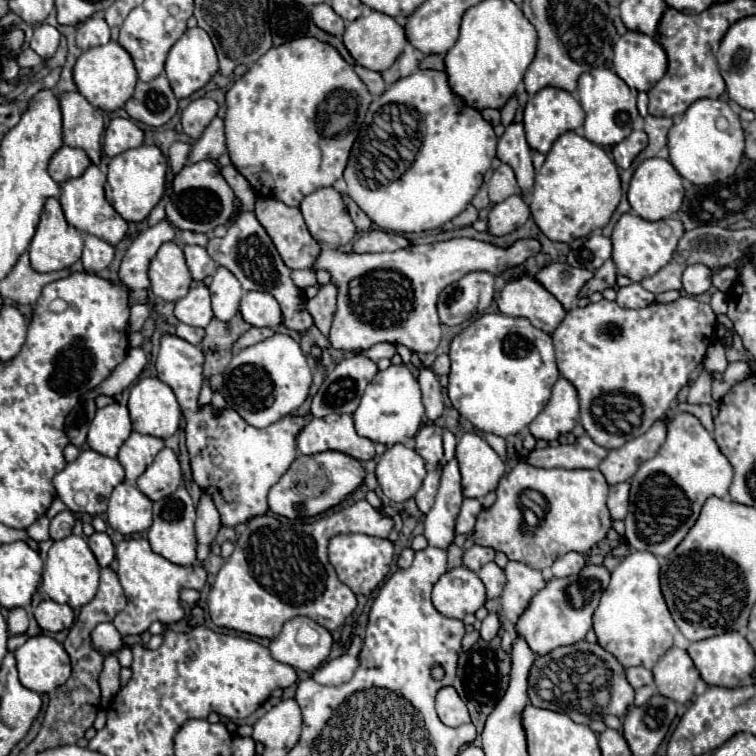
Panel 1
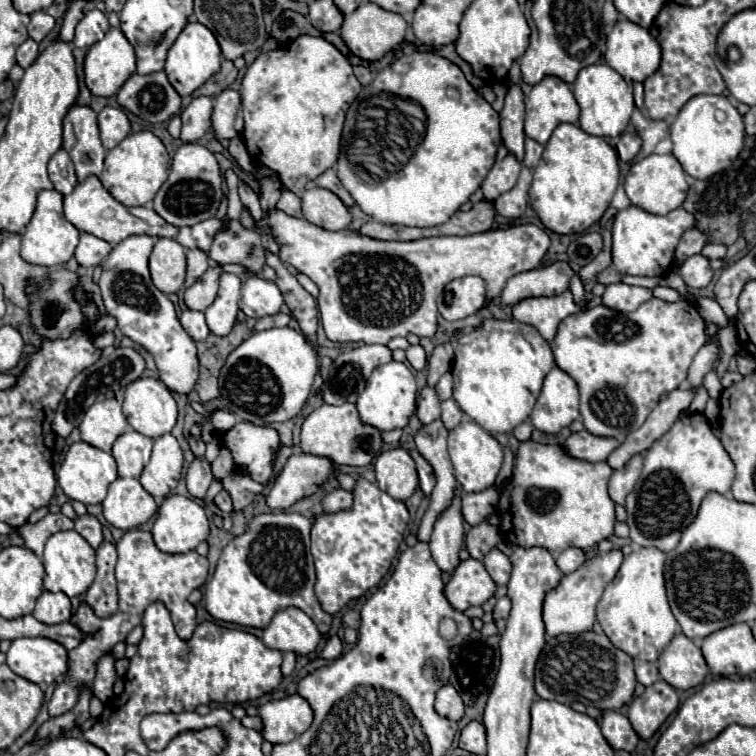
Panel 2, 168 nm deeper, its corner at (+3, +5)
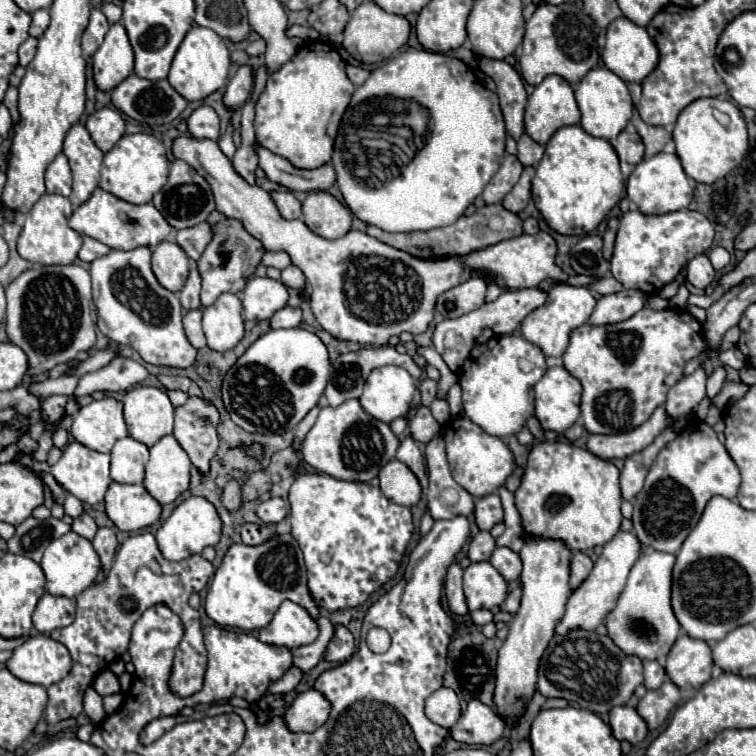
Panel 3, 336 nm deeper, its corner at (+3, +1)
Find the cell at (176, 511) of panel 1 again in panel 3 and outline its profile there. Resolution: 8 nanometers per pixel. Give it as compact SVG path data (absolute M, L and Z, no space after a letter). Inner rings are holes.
M191 496L173 510L173 514L157 530L155 538L157 538L161 554L167 560L177 562L177 560L185 560L185 558L193 556L193 554L199 554L205 546L215 546L221 540L221 528L223 528L223 524L221 524L221 518L219 518L215 506L203 496Z

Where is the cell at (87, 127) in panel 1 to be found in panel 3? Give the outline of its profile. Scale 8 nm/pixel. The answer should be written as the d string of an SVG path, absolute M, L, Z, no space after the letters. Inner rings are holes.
M77 122L65 136L63 154L69 158L69 166L73 172L73 192L69 200L73 208L77 208L91 196L91 192L99 184L103 152L91 140L87 128Z

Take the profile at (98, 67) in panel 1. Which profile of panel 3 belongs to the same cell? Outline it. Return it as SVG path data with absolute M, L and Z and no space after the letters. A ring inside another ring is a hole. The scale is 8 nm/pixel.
M121 22L111 24L103 44L93 54L93 76L101 90L113 90L133 72L133 48Z

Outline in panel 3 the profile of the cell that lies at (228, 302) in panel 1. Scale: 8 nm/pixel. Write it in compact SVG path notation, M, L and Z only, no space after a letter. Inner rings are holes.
M225 292L217 298L217 302L203 312L203 332L207 336L207 346L215 352L227 352L237 346L243 338L243 316L241 316L241 300Z

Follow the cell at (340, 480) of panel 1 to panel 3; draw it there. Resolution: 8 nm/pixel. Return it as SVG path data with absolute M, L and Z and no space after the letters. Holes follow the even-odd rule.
M269 498L257 506L255 514L263 524L279 524L287 516L287 504L281 498Z

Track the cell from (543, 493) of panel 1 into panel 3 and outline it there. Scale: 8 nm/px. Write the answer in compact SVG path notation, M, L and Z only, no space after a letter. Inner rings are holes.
M541 442L529 452L515 506L527 534L559 538L573 552L607 544L621 528L619 470L613 462L569 442Z

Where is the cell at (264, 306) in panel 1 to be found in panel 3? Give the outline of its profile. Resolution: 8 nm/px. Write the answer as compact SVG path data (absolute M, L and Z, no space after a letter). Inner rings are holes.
M251 278L241 294L245 320L267 320L287 304L287 286L273 278Z

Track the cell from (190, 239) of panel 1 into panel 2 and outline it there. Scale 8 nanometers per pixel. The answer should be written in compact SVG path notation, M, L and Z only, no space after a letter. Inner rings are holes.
M87 176L83 182L79 182L75 186L75 190L71 194L65 196L65 218L79 230L79 232L89 232L109 244L117 244L121 240L125 240L127 236L133 234L149 234L149 236L167 236L167 238L175 238L179 228L171 226L169 222L163 222L163 218L159 214L155 214L155 210L139 206L139 208L125 208L121 202L117 202L99 182L97 176Z

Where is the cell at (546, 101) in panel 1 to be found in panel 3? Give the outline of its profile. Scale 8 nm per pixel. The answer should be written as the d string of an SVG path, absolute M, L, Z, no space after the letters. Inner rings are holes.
M551 74L535 86L525 108L525 132L541 146L561 126L579 124L581 112L567 80Z

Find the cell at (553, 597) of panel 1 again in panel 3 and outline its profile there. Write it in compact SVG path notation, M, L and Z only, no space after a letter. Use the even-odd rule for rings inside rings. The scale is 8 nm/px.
M617 532L617 536L605 544L603 554L599 556L599 560L595 562L593 572L589 574L589 578L571 594L569 602L567 602L567 610L563 620L559 622L559 626L555 628L557 634L567 634L575 628L583 628L583 630L595 630L605 616L613 610L619 594L623 592L627 574L631 570L631 566L635 564L635 560L639 558L641 552L641 542L639 538L635 538L633 532Z

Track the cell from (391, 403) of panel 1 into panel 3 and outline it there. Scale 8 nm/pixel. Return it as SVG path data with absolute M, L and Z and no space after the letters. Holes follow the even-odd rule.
M381 366L369 374L359 402L373 418L393 422L409 412L415 390L415 380L407 370L401 366Z

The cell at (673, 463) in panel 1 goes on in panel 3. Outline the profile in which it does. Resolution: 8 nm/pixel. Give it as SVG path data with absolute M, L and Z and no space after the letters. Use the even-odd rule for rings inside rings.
M699 420L695 426L681 430L677 438L657 454L643 490L633 500L633 530L645 546L675 554L699 522L709 498L719 494L733 500L739 486L739 468L719 442L715 430Z

